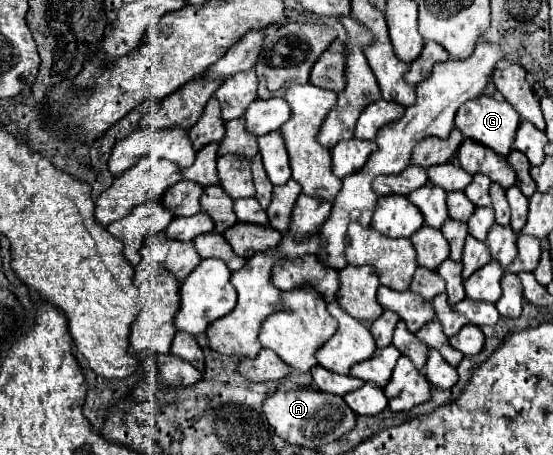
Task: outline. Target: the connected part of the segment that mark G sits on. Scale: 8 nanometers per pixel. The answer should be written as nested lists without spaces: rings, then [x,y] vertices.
[[[481,95],[477,99],[471,99],[469,103],[465,103],[457,111],[455,127],[461,129],[463,137],[469,137],[469,139],[493,149],[497,155],[507,157],[511,147],[513,147],[513,141],[515,141],[515,133],[517,133],[517,127],[519,127],[519,115],[517,115],[517,111],[513,109],[511,103],[499,101],[495,97]]]

